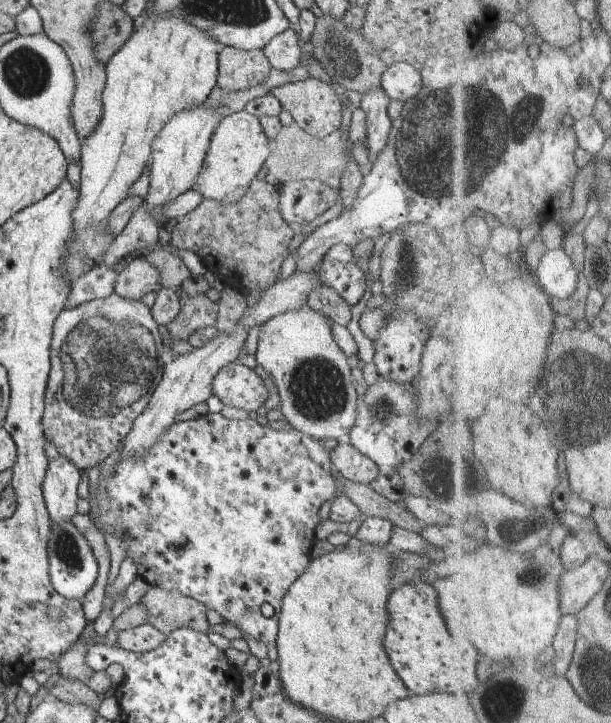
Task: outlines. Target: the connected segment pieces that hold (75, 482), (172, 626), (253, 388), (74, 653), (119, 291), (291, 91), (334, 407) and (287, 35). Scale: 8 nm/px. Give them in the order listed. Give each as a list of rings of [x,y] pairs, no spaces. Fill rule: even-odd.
[[[62,455],[49,460],[42,492],[51,522],[70,521],[78,514],[80,471]]]
[[[150,585],[146,594],[140,598],[139,604],[144,604],[144,608],[148,610],[148,623],[158,628],[160,632],[169,635],[173,630],[186,627],[206,634],[210,640],[210,625],[206,621],[206,606],[192,597],[184,596],[180,590],[166,590]]]
[[[241,362],[224,365],[224,368],[218,371],[216,378],[212,381],[212,394],[216,398],[220,398],[220,402],[224,406],[240,408],[240,410],[246,410],[247,412],[256,412],[267,400],[268,389],[260,376],[260,371],[250,369]]]
[[[81,636],[64,652],[60,654],[58,666],[60,679],[64,680],[80,680],[80,682],[89,682],[95,671],[86,664],[86,654],[92,648]]]
[[[142,254],[119,273],[114,293],[122,298],[140,301],[148,292],[157,292],[160,289],[160,272],[150,262],[146,262]]]
[[[310,77],[298,82],[289,82],[272,88],[270,92],[280,101],[283,110],[290,112],[298,126],[308,134],[323,137],[340,128],[340,121],[342,120],[340,98],[334,88],[322,79]]]
[[[300,307],[269,318],[260,326],[255,356],[258,369],[268,373],[274,380],[281,398],[278,409],[294,429],[315,439],[326,440],[329,444],[347,439],[348,432],[356,422],[359,394],[356,391],[356,382],[351,375],[350,366],[346,361],[347,356],[336,344],[325,315],[310,307]]]
[[[288,28],[284,32],[277,34],[263,48],[268,62],[276,70],[289,72],[289,70],[299,69],[301,64],[301,40],[298,34]]]

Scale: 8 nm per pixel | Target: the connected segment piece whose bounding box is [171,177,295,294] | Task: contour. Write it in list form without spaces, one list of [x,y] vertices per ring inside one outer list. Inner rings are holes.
[[[255,177],[250,183],[248,192],[245,192],[238,202],[222,204],[212,198],[203,199],[192,212],[175,221],[171,229],[171,243],[180,250],[192,250],[207,268],[215,271],[225,285],[233,285],[245,294],[251,290],[256,290],[258,293],[264,292],[278,281],[282,262],[291,254],[288,247],[295,235],[286,220],[282,218],[279,198],[277,187],[264,179],[259,180]]]

